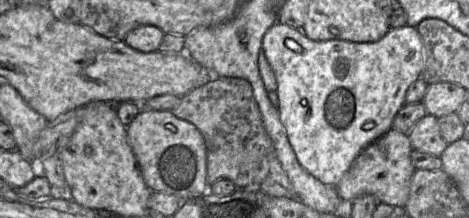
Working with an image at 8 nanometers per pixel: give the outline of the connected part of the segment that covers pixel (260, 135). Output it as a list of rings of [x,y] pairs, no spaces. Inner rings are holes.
[[[215,78],[181,98],[173,114],[197,127],[207,148],[207,181],[230,179],[237,189],[259,189],[275,154],[251,84],[241,78]]]

